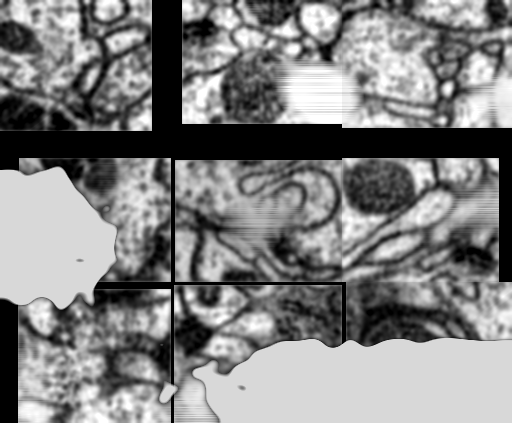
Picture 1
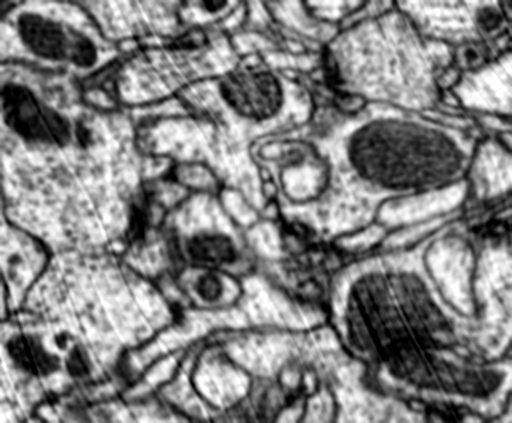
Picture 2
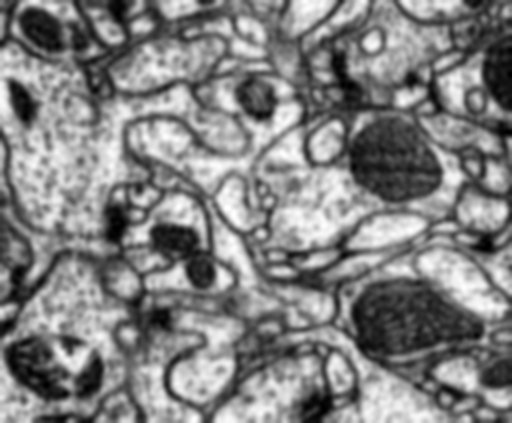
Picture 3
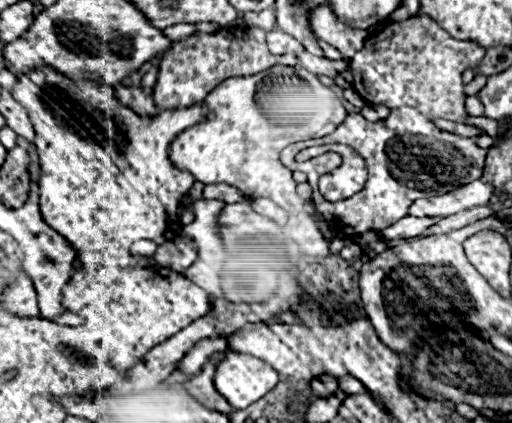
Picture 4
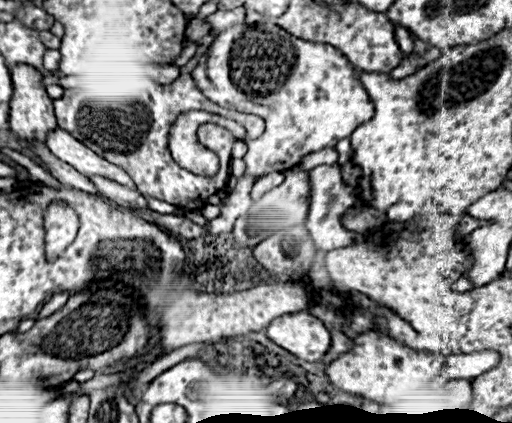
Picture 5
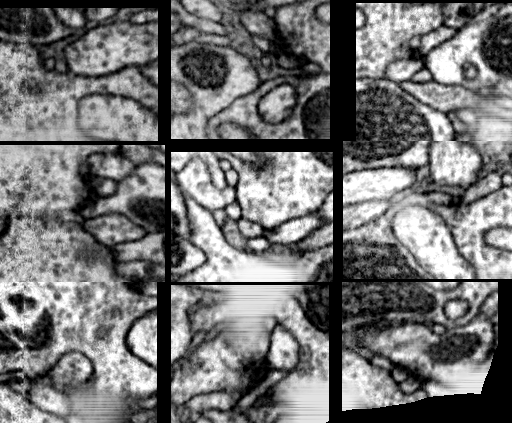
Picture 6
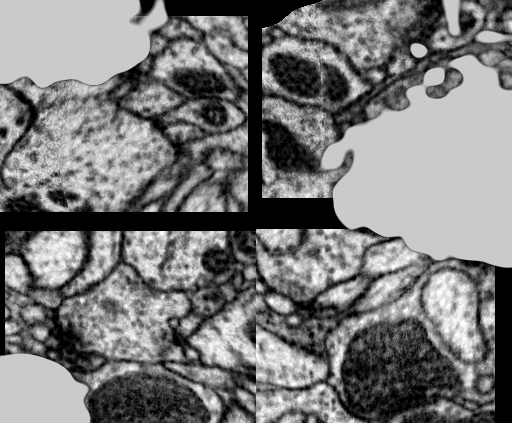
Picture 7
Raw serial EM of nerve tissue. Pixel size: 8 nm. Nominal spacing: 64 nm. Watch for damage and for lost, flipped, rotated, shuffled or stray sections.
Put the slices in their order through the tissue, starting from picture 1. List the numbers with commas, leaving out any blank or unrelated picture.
1, 5, 4, 2, 7, 6, 3

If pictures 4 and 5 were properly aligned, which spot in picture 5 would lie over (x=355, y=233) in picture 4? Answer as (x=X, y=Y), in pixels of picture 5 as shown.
(x=184, y=209)

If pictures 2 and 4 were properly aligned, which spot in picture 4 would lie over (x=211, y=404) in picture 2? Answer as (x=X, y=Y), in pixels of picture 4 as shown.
(x=230, y=401)

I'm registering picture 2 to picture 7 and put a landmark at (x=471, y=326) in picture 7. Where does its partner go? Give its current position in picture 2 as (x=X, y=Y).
(x=468, y=290)

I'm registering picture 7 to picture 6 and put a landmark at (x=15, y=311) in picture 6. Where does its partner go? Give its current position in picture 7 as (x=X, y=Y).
(x=58, y=204)

